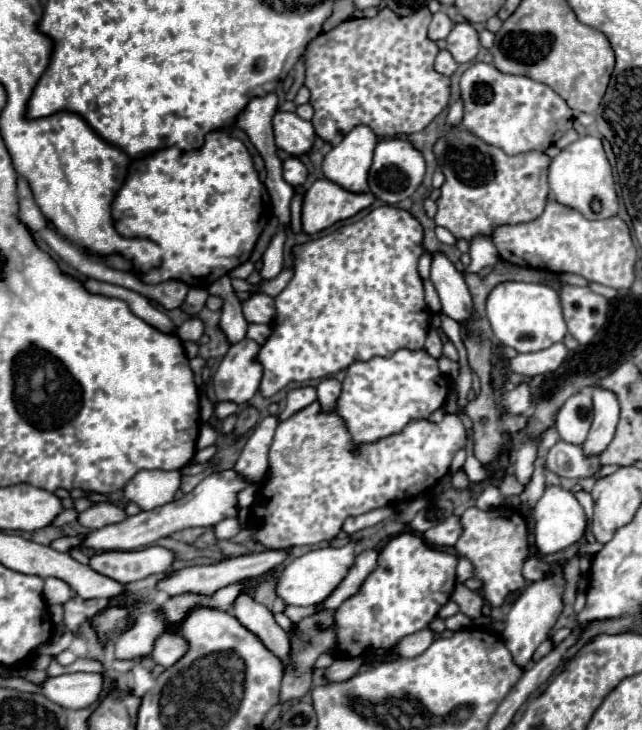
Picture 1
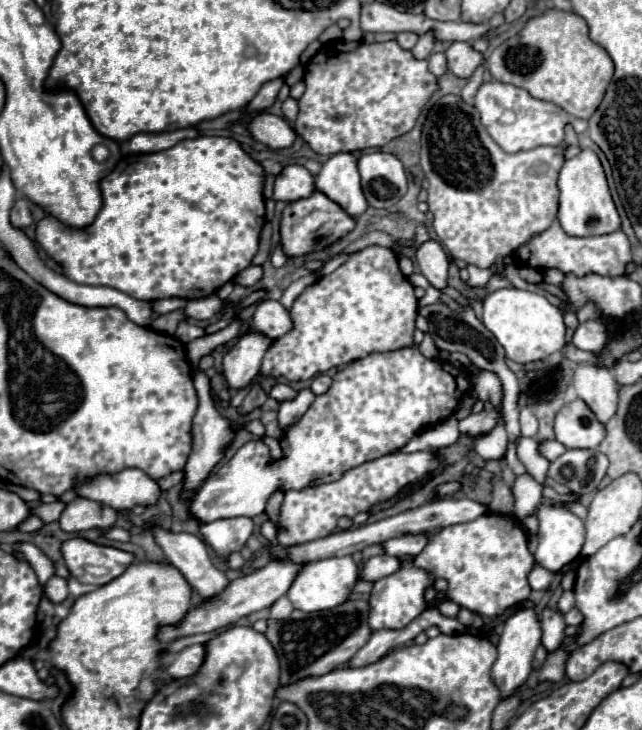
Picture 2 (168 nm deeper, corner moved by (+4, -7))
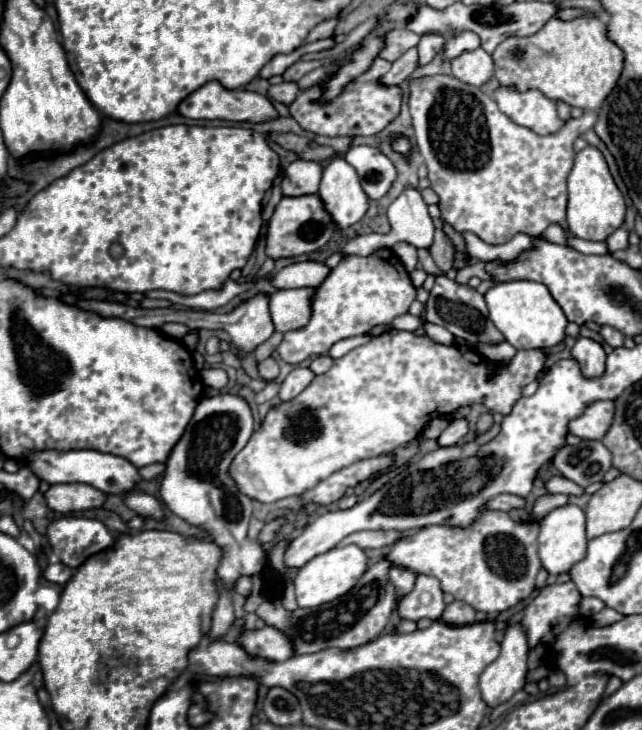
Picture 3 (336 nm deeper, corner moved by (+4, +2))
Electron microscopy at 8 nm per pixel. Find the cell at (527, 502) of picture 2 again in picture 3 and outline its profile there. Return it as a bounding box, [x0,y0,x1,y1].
[545,477,583,495]

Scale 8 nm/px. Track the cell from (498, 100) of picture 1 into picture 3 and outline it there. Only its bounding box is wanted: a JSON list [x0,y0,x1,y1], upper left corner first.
[491,85,563,135]

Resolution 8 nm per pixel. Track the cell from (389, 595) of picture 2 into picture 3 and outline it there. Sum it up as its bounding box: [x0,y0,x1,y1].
[389,569,415,595]

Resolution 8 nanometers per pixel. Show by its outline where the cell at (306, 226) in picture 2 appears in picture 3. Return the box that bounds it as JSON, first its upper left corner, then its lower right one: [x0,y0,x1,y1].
[267,195,337,259]

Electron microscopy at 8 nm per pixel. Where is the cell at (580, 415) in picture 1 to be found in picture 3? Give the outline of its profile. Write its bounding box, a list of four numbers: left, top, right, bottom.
[569,401,613,439]

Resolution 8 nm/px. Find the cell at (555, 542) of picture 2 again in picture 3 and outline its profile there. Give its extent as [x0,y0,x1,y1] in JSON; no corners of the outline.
[539,505,587,575]

